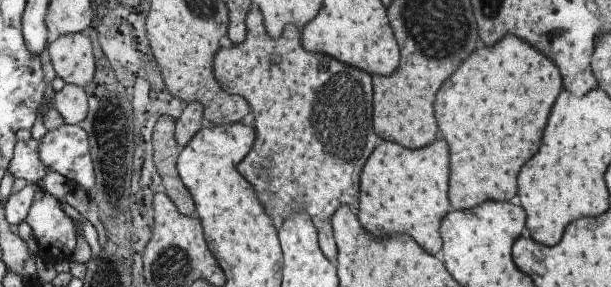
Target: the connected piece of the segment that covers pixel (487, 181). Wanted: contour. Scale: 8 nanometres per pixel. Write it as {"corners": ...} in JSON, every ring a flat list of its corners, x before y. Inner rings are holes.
{"corners":[[505,36,491,48,475,50,441,84,435,94,435,120,449,146,449,204,453,210,468,210,485,200,509,202,515,196,515,176,523,162,537,152,545,120,559,92,557,68,515,36]]}

